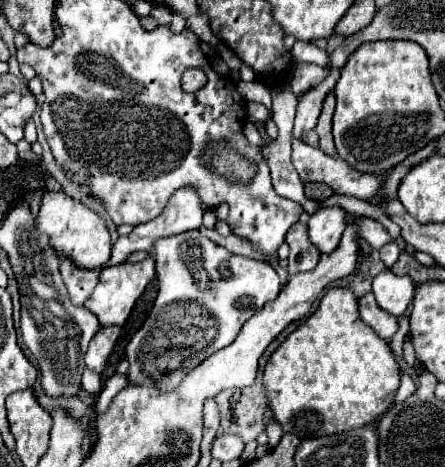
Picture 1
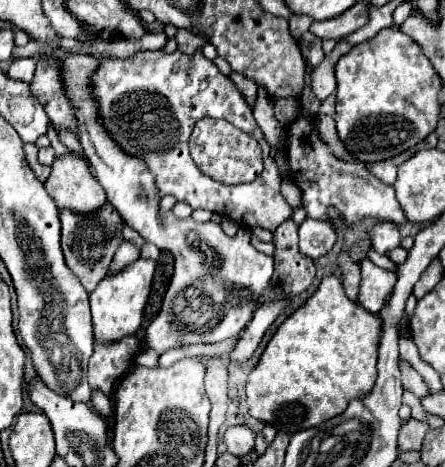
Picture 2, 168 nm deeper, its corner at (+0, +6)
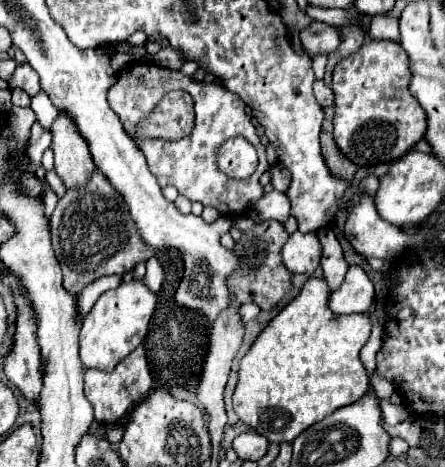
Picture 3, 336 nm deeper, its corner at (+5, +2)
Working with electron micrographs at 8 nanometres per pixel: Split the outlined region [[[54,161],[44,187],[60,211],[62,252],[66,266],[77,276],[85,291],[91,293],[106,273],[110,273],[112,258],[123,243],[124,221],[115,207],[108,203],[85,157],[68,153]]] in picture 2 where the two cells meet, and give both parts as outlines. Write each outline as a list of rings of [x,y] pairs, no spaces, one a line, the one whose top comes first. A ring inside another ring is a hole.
[[[68,153],[59,158],[56,157],[54,161],[49,178],[44,182],[44,187],[59,211],[68,209],[76,214],[89,215],[95,214],[108,203],[107,196],[97,182],[92,167],[85,157]]]
[[[106,203],[95,214],[80,215],[70,210],[60,211],[61,246],[66,266],[77,276],[79,282],[88,293],[95,290],[106,273],[110,273],[112,258],[123,243],[123,219],[115,207]]]

